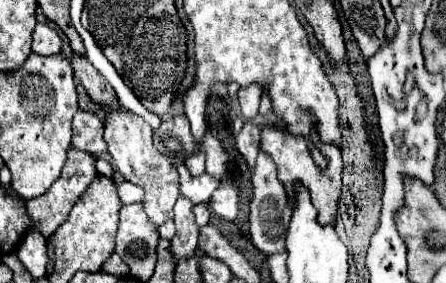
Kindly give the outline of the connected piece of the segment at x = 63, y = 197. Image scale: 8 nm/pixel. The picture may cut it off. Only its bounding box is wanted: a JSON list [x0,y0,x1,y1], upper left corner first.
[26,148,98,238]

